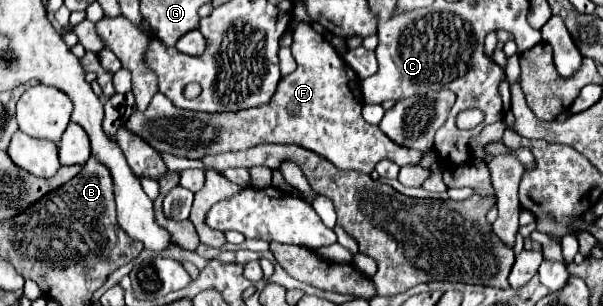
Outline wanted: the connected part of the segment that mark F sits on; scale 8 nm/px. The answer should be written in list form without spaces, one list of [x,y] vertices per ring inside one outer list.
[[[305,22],[295,24],[291,52],[297,62],[295,72],[283,76],[273,100],[259,108],[217,114],[191,112],[173,106],[163,94],[155,94],[149,108],[145,112],[135,112],[125,128],[139,134],[149,144],[151,132],[155,132],[155,150],[171,150],[171,154],[185,158],[249,150],[257,144],[297,144],[327,158],[341,170],[357,170],[365,174],[371,174],[375,164],[385,158],[399,166],[421,164],[423,152],[391,142],[379,126],[371,126],[363,120],[359,76],[347,66],[343,56],[339,56],[323,34],[315,32]]]

